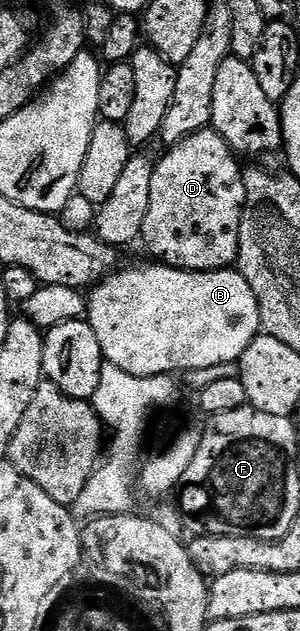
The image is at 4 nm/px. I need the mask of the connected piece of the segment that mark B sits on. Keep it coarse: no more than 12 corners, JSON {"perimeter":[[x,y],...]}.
{"perimeter":[[136,265],[86,315],[140,378],[236,363],[262,331],[239,269]]}

